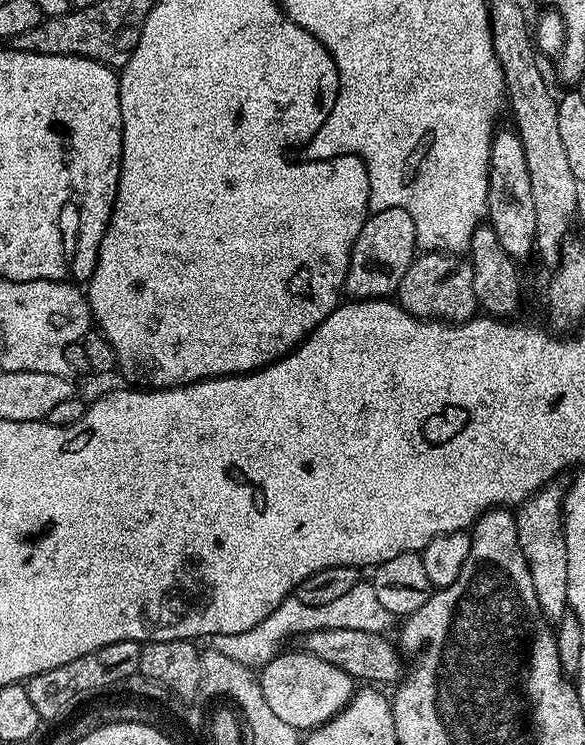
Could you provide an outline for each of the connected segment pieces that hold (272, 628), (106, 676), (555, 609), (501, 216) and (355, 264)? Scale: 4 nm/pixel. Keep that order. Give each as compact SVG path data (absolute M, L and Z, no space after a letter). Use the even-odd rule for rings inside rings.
M361 582L351 588L347 594L334 598L334 602L326 602L322 606L308 606L294 594L290 594L258 624L248 631L238 634L220 634L209 637L208 646L220 654L224 654L248 668L258 670L269 663L278 654L281 647L280 638L288 636L303 636L314 630L341 628L342 630L370 630L381 634L391 633L394 617L378 597L374 595L371 582ZM277 647L277 648L276 648Z
M139 640L110 642L110 646L90 650L90 654L82 654L82 658L66 662L66 666L54 666L54 670L42 670L42 674L34 674L26 681L24 689L26 694L30 694L30 703L34 705L34 710L38 710L41 721L60 720L67 714L71 704L76 704L103 688L123 685L126 678L139 673L141 647Z
M559 483L545 484L515 509L518 546L526 558L534 594L538 594L540 610L549 621L559 621L565 615L568 595L566 594L566 538L564 537L564 494Z
M515 130L497 131L492 137L486 220L491 224L494 234L498 234L498 242L511 260L523 262L528 255L533 255L536 247L534 197L530 187L530 170L526 170L526 154Z
M401 208L372 212L348 256L344 292L352 300L383 300L395 297L406 270L418 255L414 218Z

